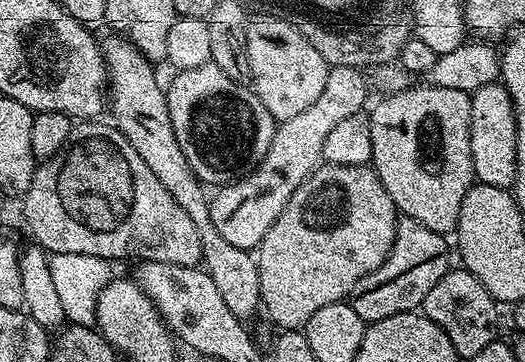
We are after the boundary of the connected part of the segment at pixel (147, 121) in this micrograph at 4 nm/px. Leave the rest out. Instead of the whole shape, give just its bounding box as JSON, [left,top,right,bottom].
[101,34,262,313]

